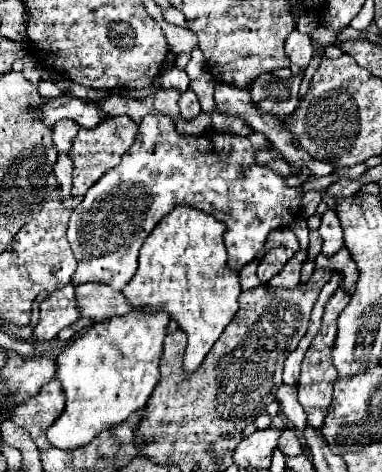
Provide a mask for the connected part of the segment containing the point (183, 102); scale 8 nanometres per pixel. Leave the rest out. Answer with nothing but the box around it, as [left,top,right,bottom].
[179,89,201,121]

